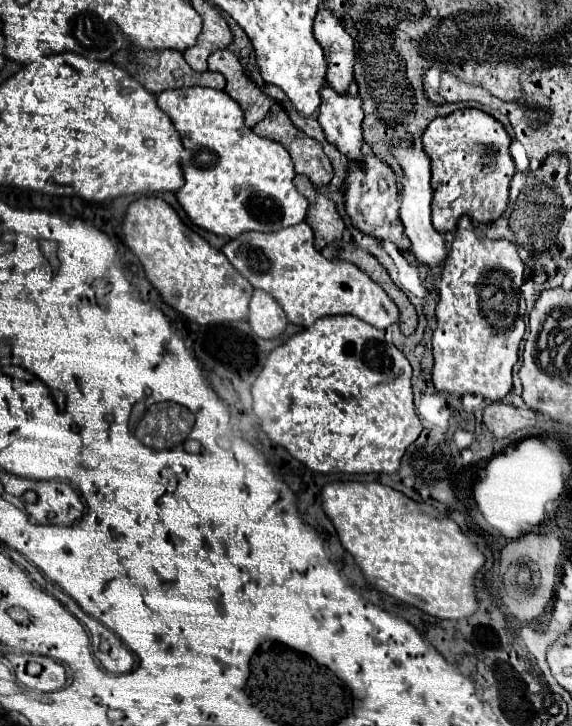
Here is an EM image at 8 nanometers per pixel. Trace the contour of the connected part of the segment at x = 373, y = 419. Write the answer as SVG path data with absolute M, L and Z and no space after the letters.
M335 315L335 317L323 317L317 319L311 327L303 329L301 333L293 335L289 341L285 341L283 345L279 345L277 349L273 349L265 361L263 371L259 373L259 377L253 383L253 411L259 417L261 429L269 435L269 439L273 439L277 445L285 447L297 461L301 461L305 467L309 467L311 471L317 473L387 473L393 475L399 471L401 465L401 457L405 455L407 447L419 437L419 433L423 431L423 425L415 413L415 405L413 405L413 389L411 389L411 365L405 359L405 355L391 343L387 343L385 333L375 329L373 325L361 321L359 317L353 315Z

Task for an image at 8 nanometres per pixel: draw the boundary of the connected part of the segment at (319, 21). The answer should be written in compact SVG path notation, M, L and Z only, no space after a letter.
M321 11L315 17L315 39L325 49L329 59L327 81L337 93L347 93L353 83L353 65L355 65L355 43L351 35L343 29L339 19L331 11Z

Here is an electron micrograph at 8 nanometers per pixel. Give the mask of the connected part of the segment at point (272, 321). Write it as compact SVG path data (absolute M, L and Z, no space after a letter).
M257 289L249 303L249 325L261 339L275 339L287 327L287 317L283 307L267 293Z

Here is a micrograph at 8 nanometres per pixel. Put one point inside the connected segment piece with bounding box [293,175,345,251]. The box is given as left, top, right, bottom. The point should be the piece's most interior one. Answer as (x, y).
(327, 225)

